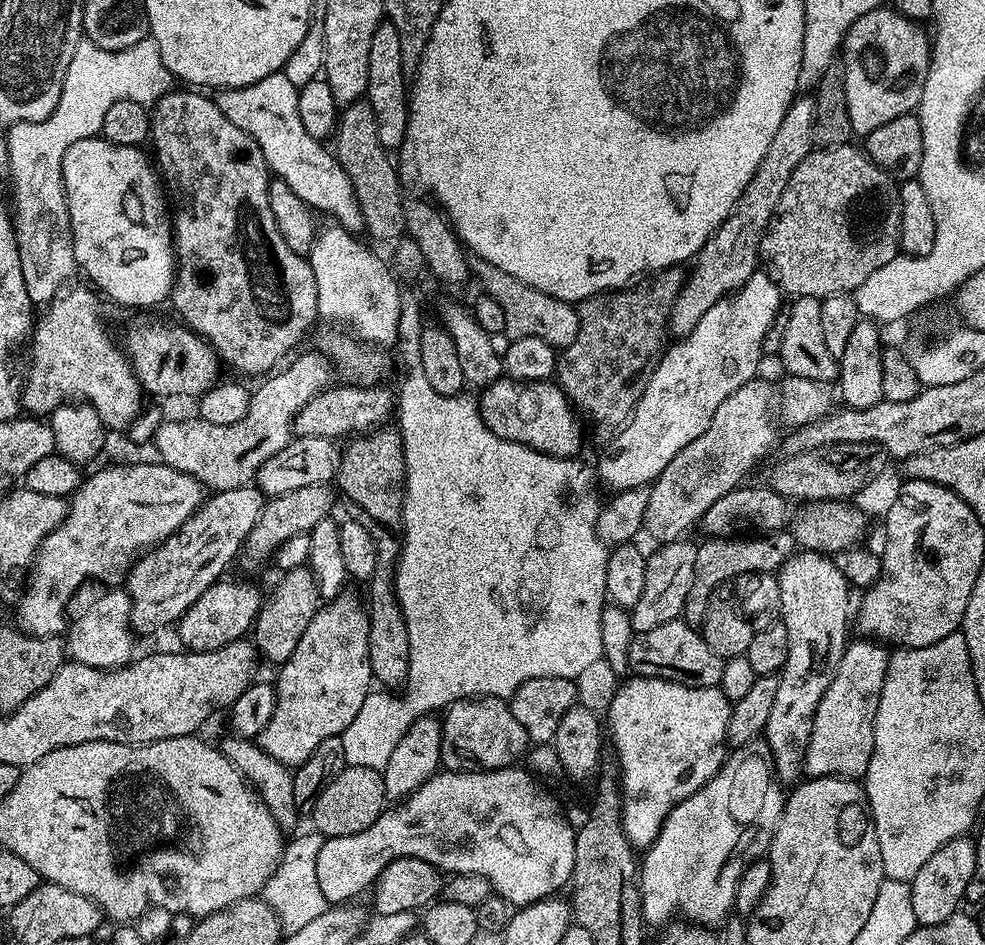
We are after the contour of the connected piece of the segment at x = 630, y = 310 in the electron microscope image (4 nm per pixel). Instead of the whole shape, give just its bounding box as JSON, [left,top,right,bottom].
[555,267,685,432]

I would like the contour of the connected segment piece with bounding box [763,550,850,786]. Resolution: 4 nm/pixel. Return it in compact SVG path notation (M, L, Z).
M800 550L780 567L778 573L782 590L780 620L786 626L786 638L790 638L790 654L786 658L783 670L778 673L780 677L778 695L774 697L774 707L770 709L770 718L764 727L763 739L768 740L766 751L776 771L777 780L784 786L795 785L801 779L804 772L804 755L810 742L818 702L822 702L822 694L826 694L830 682L834 682L838 662L842 662L842 654L850 643L850 635L848 636L848 628L850 632L850 608L848 612L850 585L847 578L844 577L843 567L837 561L835 564L832 560L835 559L819 552Z

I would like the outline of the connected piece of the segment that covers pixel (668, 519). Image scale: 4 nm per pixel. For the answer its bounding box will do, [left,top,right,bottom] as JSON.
[643,378,777,544]

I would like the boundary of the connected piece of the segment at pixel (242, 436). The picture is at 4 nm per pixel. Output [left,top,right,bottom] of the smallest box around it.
[154,351,334,492]

